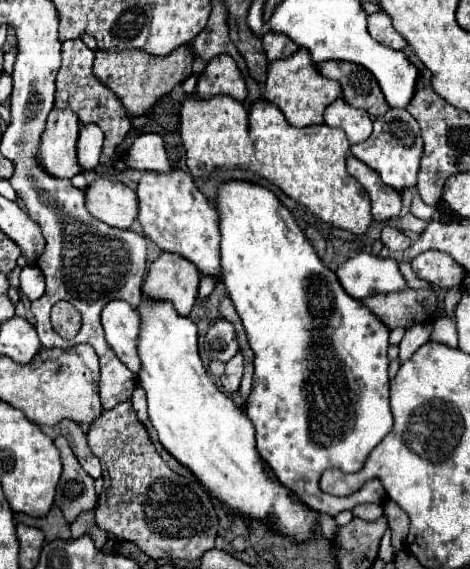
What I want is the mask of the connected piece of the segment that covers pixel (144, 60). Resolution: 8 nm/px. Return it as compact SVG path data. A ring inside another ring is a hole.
M180 46L178 50L162 58L154 58L142 50L126 50L116 54L98 50L94 60L94 76L120 98L130 116L142 116L156 104L156 100L170 94L174 86L182 84L192 74L192 62L194 54L188 46Z

